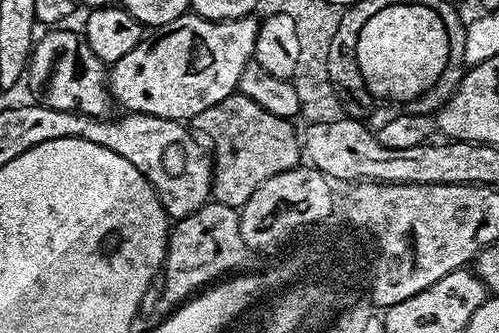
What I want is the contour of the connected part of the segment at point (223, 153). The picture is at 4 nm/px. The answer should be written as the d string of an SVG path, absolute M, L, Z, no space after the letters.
M239 91L222 99L222 103L214 103L214 107L202 111L202 115L194 118L194 125L201 134L204 132L212 140L210 153L214 158L214 164L211 200L231 209L237 211L243 209L244 204L250 199L250 195L254 195L254 191L258 191L258 187L262 187L262 183L266 183L266 179L274 179L274 175L295 169L301 164L302 137L298 129L296 133L295 127L292 126L295 124L287 117L270 115L270 111L266 111L261 105L254 103L254 99L242 95Z

